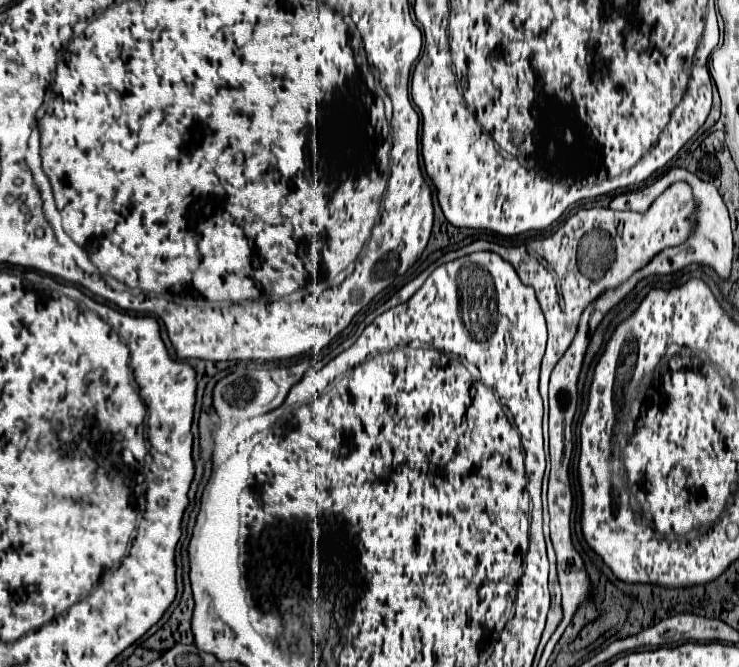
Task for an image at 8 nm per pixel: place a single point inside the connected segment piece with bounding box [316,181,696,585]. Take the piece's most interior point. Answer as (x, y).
(633, 239)

